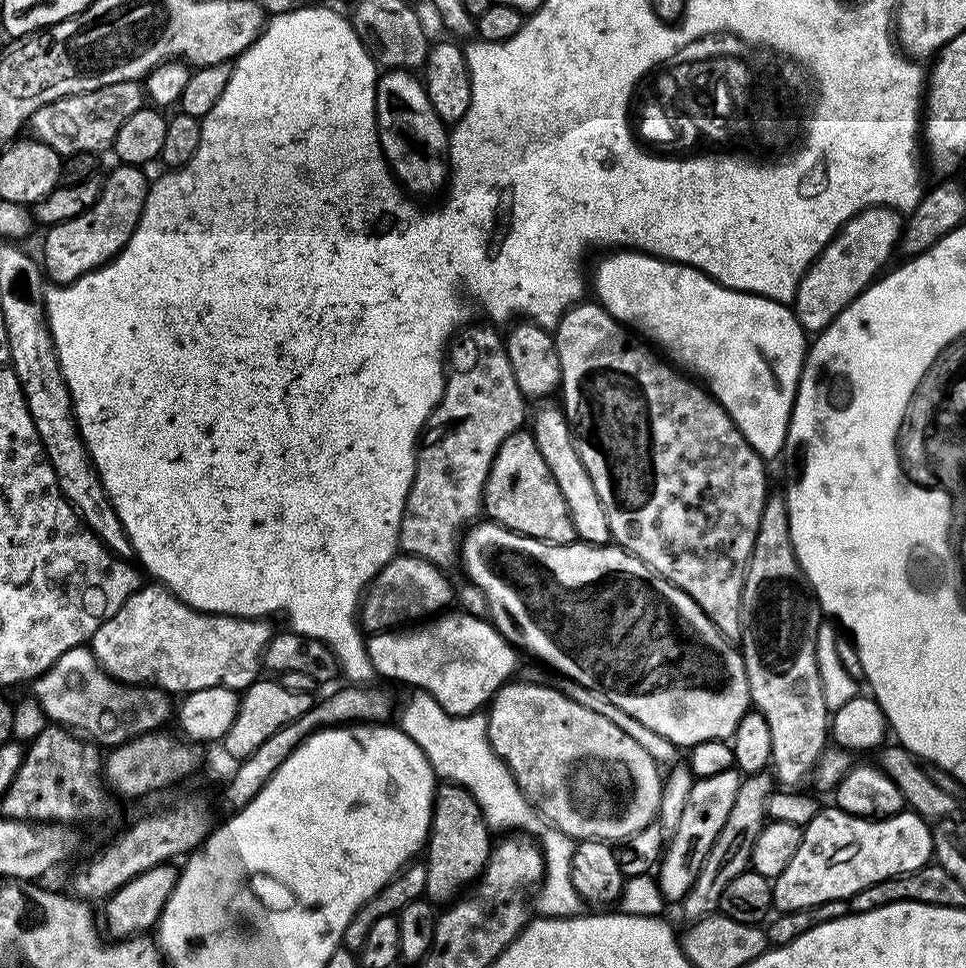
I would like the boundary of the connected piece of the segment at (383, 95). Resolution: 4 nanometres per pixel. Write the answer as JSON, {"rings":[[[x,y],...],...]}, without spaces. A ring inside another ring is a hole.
{"rings":[[[388,70],[383,74],[385,76],[374,85],[376,133],[380,139],[380,149],[383,150],[385,158],[388,160],[388,167],[391,168],[393,176],[400,181],[401,185],[417,197],[428,196],[431,192],[438,191],[439,188],[441,191],[450,176],[447,157],[449,129],[440,121],[438,114],[434,114],[434,106],[430,106],[430,98],[426,94],[423,83],[417,77],[415,80],[412,77],[415,75],[411,71]]]}

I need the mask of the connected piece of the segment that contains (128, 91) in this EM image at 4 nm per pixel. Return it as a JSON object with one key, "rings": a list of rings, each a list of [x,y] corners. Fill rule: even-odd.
{"rings":[[[135,80],[102,86],[101,89],[90,90],[88,93],[76,93],[73,96],[58,98],[56,101],[39,108],[30,121],[31,135],[46,146],[50,146],[62,158],[73,156],[79,152],[100,154],[103,148],[111,149],[115,145],[116,135],[122,126],[122,122],[126,122],[126,118],[130,118],[130,114],[134,114],[139,108],[145,107],[145,104],[146,93]]]}

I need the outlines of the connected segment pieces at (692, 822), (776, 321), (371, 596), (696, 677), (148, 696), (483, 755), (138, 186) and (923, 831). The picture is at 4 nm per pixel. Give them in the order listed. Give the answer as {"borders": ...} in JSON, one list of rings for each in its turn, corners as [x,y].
{"borders":[[[[732,768],[722,774],[695,781],[690,790],[684,821],[678,826],[676,835],[667,841],[666,851],[658,865],[658,883],[665,901],[680,902],[691,890],[699,871],[702,870],[703,863],[706,862],[712,841],[718,838],[719,831],[730,815],[741,781],[741,773]]],[[[616,250],[601,256],[604,257],[597,262],[596,273],[590,276],[600,307],[641,337],[649,336],[644,338],[653,345],[661,344],[681,369],[703,381],[726,414],[730,414],[738,430],[742,430],[746,442],[750,442],[765,461],[772,462],[788,444],[788,423],[796,401],[796,388],[800,385],[800,371],[804,369],[806,333],[797,322],[795,311],[778,300],[753,296],[751,292],[735,292],[697,268],[673,264],[646,252]]],[[[407,554],[393,556],[392,561],[368,583],[358,613],[361,629],[368,634],[387,632],[399,629],[409,622],[420,622],[425,618],[432,618],[443,613],[449,607],[447,604],[450,602],[452,604],[454,600],[454,584],[451,584],[444,576],[447,576],[445,569],[436,567],[429,560],[423,560],[421,556]]],[[[476,522],[463,533],[460,541],[459,559],[464,560],[464,568],[468,571],[467,579],[477,584],[485,595],[488,603],[488,616],[493,626],[507,638],[509,644],[521,653],[529,652],[536,660],[549,664],[556,672],[565,676],[565,681],[580,684],[582,687],[592,691],[600,691],[616,706],[626,710],[631,717],[662,738],[668,739],[670,743],[681,749],[690,750],[698,742],[707,740],[728,740],[738,726],[738,722],[750,710],[752,695],[746,678],[746,666],[744,665],[743,651],[733,641],[726,639],[702,614],[698,602],[690,598],[681,588],[676,588],[666,578],[659,576],[654,570],[640,561],[636,556],[631,556],[625,548],[609,546],[608,544],[585,544],[577,542],[574,544],[549,544],[546,540],[535,540],[533,536],[523,536],[514,530],[504,528],[495,522]]],[[[88,646],[66,650],[54,666],[31,681],[31,688],[31,695],[53,725],[85,732],[80,734],[100,746],[124,744],[136,736],[163,729],[174,712],[174,700],[169,693],[155,686],[120,683],[96,663]]],[[[417,691],[416,697],[400,712],[398,727],[409,736],[426,754],[426,758],[436,769],[441,781],[461,784],[478,802],[489,829],[521,828],[521,833],[532,834],[540,828],[542,816],[533,801],[525,796],[508,769],[508,765],[497,756],[488,740],[488,718],[484,714],[452,716],[434,697]]],[[[117,163],[115,167],[116,169],[114,169],[108,177],[103,177],[102,187],[100,189],[100,196],[97,198],[97,201],[94,202],[92,206],[85,209],[84,212],[79,213],[72,220],[62,221],[60,224],[55,224],[52,227],[49,227],[47,231],[44,232],[46,234],[44,236],[44,260],[42,256],[42,268],[43,271],[46,273],[47,279],[51,281],[53,285],[59,286],[62,284],[72,284],[74,281],[76,281],[76,279],[78,279],[79,276],[84,276],[88,272],[93,272],[95,268],[100,268],[101,266],[103,266],[103,264],[108,263],[109,260],[113,260],[113,258],[116,257],[116,255],[120,253],[120,251],[122,251],[130,242],[130,238],[134,234],[134,230],[136,229],[136,227],[138,226],[138,222],[142,218],[142,210],[146,206],[146,198],[148,197],[150,180],[147,180],[147,178],[144,177],[145,169],[135,164]]],[[[829,806],[828,809],[825,807],[802,828],[802,842],[794,858],[790,858],[790,866],[786,866],[786,870],[782,870],[782,874],[772,880],[772,903],[775,911],[793,912],[818,906],[822,902],[847,901],[854,894],[858,894],[858,890],[874,886],[874,882],[918,870],[933,859],[932,833],[929,821],[911,810],[888,816],[884,820],[867,820],[861,816],[846,814],[835,806]]]]}

